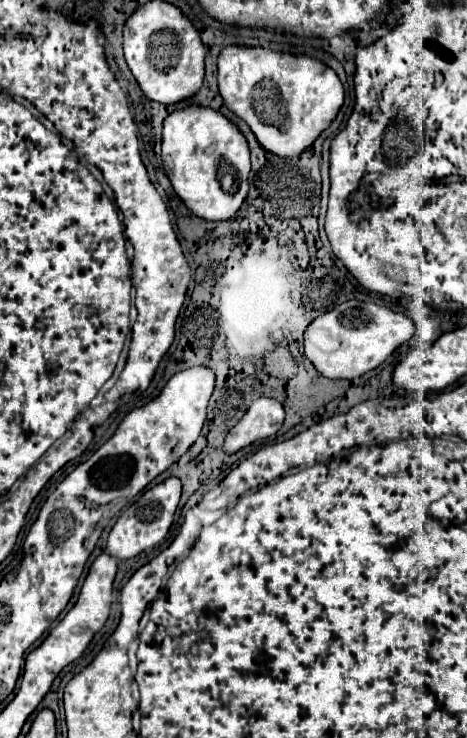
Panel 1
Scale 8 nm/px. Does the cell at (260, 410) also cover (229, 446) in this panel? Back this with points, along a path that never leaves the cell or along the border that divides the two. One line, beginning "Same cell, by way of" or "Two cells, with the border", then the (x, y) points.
Same cell, by way of (243, 428)

